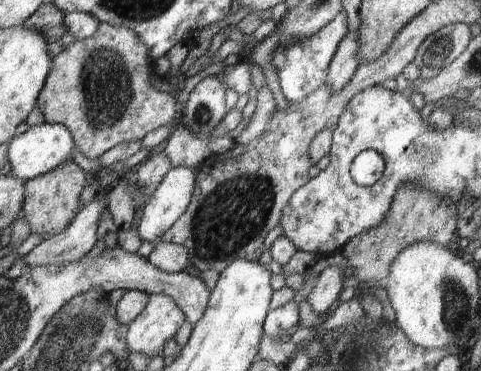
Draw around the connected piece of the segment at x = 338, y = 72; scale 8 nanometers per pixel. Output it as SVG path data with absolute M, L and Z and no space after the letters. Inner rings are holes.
M346 35L342 41L340 41L336 53L333 55L326 83L332 91L340 91L344 85L350 81L350 78L354 75L354 72L360 65L360 45L358 41L354 40Z

